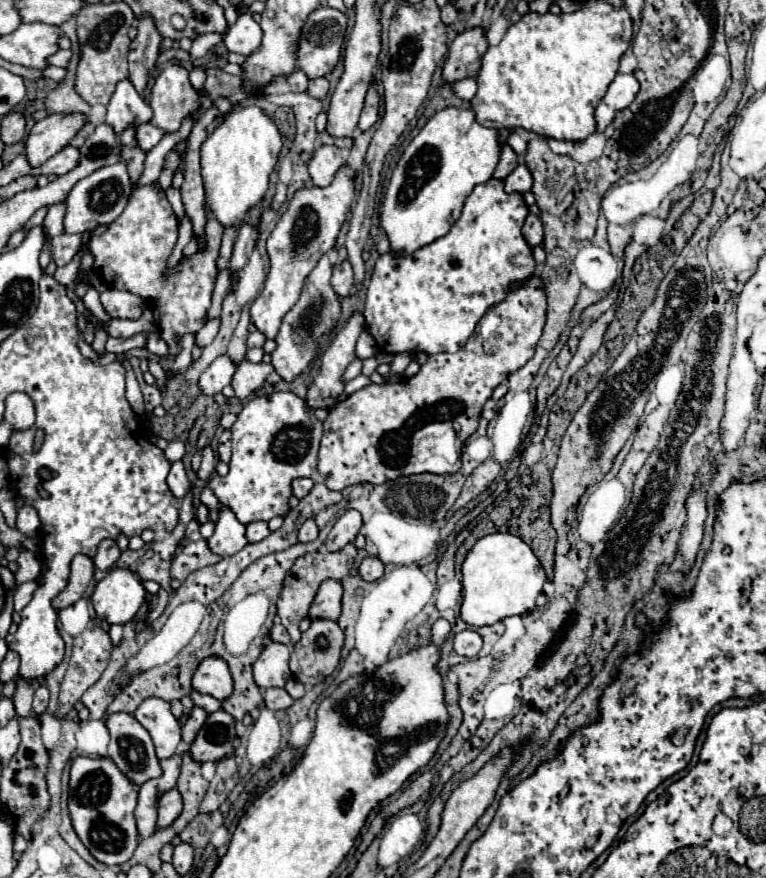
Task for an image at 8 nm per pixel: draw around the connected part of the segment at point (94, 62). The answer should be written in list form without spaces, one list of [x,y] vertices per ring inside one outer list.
[[[126,2],[88,4],[78,12],[78,40],[82,46],[82,58],[76,72],[76,90],[88,104],[108,104],[116,84],[128,78],[128,28],[134,24],[134,12]]]

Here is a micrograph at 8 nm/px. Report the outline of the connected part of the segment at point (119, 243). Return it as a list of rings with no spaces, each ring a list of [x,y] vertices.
[[[140,186],[130,194],[130,200],[124,208],[124,212],[120,214],[118,220],[114,220],[108,230],[104,230],[102,234],[92,234],[92,248],[90,254],[94,258],[94,272],[100,272],[104,282],[110,288],[117,290],[125,290],[138,294],[142,298],[158,298],[160,306],[162,306],[162,339],[168,346],[170,352],[176,356],[180,352],[180,344],[174,340],[176,336],[184,336],[186,332],[198,332],[198,328],[204,326],[206,322],[206,310],[210,308],[210,300],[212,300],[212,290],[214,290],[214,282],[216,282],[216,274],[218,270],[214,268],[214,260],[218,258],[218,244],[222,240],[222,226],[214,224],[214,220],[210,220],[206,224],[206,248],[202,252],[196,252],[192,258],[182,260],[178,264],[178,272],[172,272],[166,268],[168,256],[176,244],[178,238],[178,222],[176,216],[166,200],[166,196],[154,186]]]

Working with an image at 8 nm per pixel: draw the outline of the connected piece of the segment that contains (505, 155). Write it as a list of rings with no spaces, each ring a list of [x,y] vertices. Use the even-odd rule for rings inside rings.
[[[502,130],[502,154],[500,154],[500,162],[498,162],[496,170],[494,170],[494,178],[500,178],[500,180],[506,178],[516,168],[516,154],[508,144],[504,144],[506,136],[508,136],[508,132]]]

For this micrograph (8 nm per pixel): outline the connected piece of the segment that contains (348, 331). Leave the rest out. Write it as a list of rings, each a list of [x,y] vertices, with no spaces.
[[[354,312],[348,318],[348,322],[338,330],[328,350],[322,354],[320,372],[308,386],[308,394],[306,394],[306,402],[312,410],[318,410],[318,408],[330,410],[336,406],[338,402],[336,398],[344,392],[344,386],[346,386],[342,382],[342,374],[346,366],[352,360],[356,360],[354,346],[364,328],[366,328],[364,316],[360,312]]]

